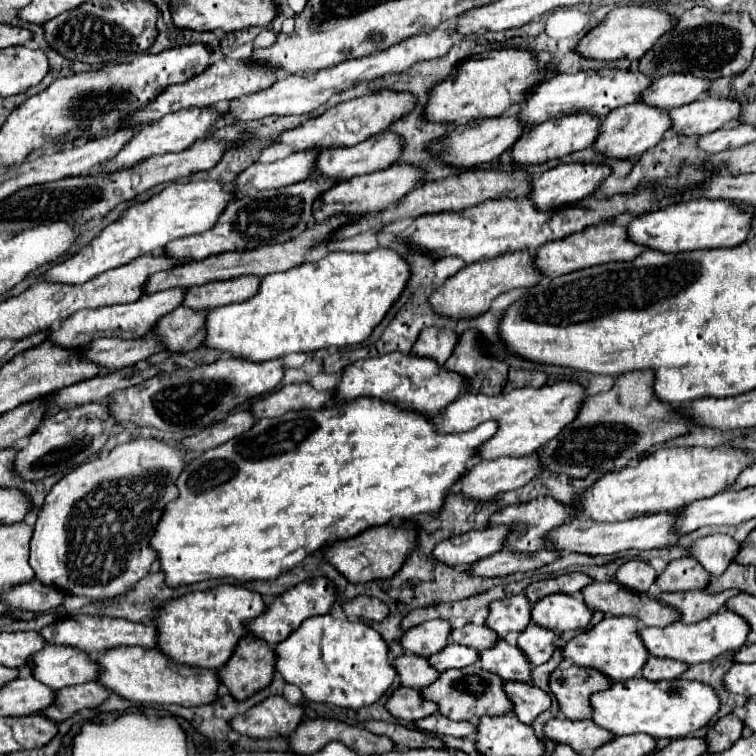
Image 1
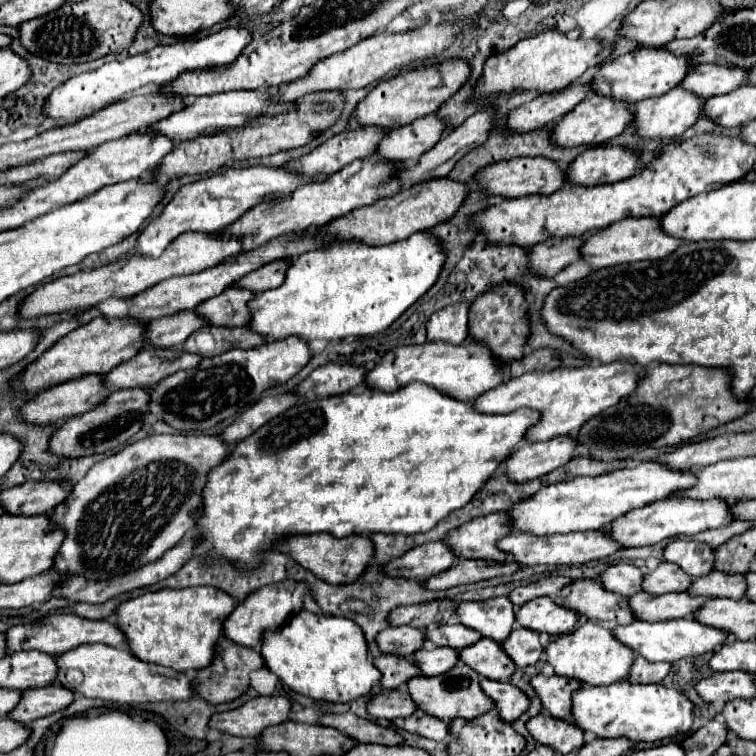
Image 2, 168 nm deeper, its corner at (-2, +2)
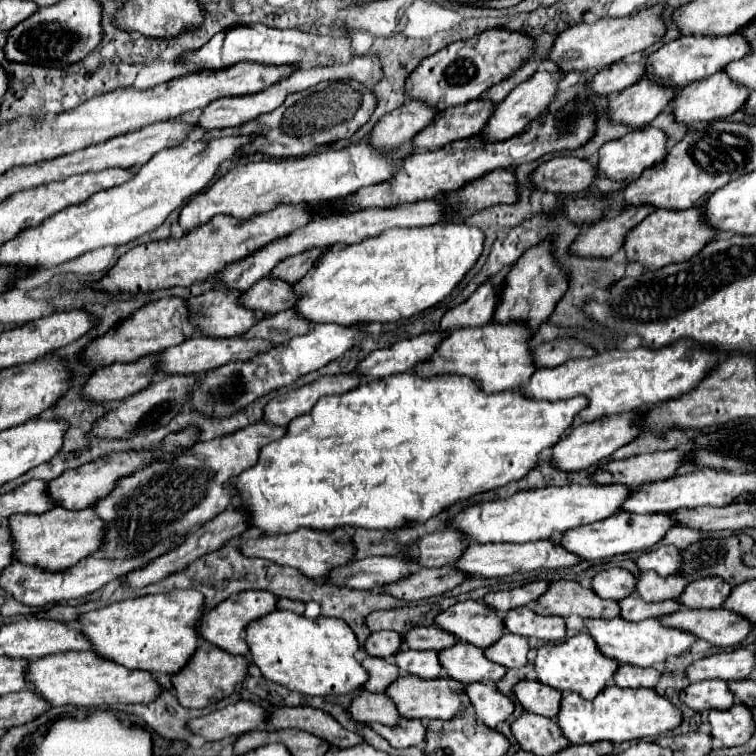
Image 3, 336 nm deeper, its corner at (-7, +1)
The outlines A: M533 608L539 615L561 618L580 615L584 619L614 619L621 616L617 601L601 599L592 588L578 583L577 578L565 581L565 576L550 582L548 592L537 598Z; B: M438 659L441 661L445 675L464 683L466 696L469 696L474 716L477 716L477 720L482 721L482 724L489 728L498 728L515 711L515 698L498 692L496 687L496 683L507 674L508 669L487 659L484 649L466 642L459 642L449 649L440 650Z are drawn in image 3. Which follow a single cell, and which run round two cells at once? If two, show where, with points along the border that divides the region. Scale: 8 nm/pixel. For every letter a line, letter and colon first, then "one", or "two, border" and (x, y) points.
A: one
B: two, border (495, 684), (487, 681), (476, 681), (466, 686)

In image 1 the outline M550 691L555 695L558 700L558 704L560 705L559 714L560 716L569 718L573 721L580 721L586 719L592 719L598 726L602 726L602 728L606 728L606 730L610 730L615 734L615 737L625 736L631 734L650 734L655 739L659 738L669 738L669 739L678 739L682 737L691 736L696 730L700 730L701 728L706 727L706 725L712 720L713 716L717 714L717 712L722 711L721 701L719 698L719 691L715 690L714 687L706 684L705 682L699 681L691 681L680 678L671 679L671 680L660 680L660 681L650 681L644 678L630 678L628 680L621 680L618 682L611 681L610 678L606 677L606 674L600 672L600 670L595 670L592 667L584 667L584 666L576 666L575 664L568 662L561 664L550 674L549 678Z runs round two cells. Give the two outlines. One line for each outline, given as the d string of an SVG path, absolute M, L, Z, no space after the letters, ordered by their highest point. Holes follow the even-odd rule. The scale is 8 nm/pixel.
M561 664L550 674L550 691L560 705L560 716L573 721L591 719L590 698L595 692L607 690L613 684L606 674L592 667Z
M634 677L613 682L607 690L592 694L590 704L593 708L591 719L613 732L615 737L639 733L650 734L655 739L689 737L722 711L719 691L705 682L682 677L660 681Z

